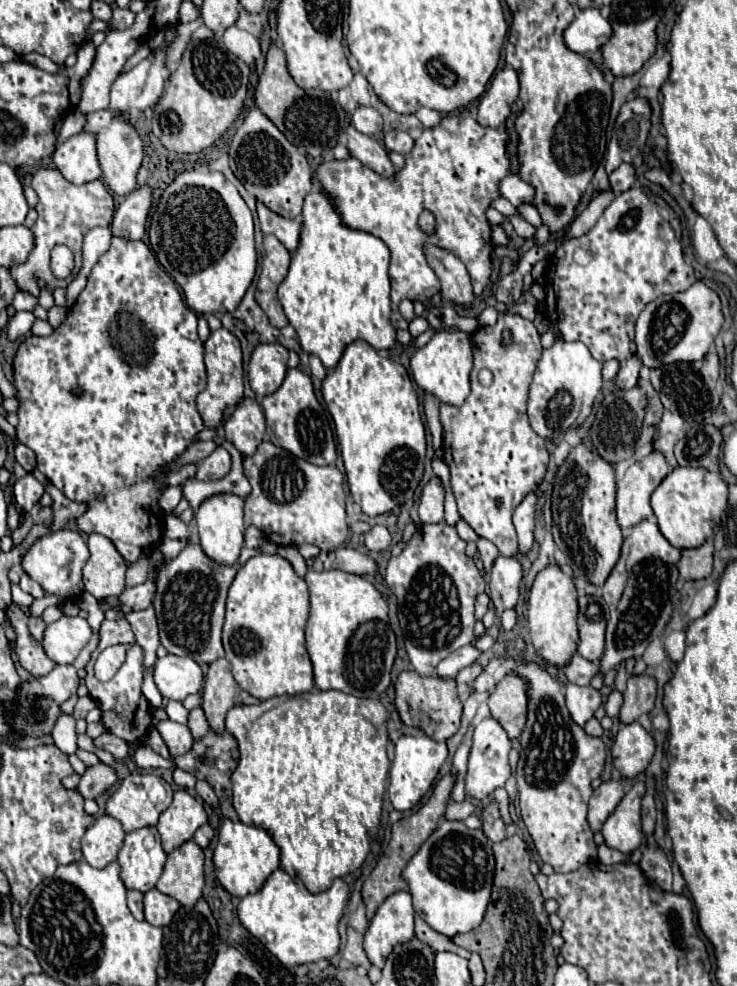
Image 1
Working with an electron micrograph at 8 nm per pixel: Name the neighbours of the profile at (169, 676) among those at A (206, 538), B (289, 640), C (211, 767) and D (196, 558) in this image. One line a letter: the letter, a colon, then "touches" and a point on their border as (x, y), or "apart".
A: apart
B: apart
C: apart
D: touches (187, 655)

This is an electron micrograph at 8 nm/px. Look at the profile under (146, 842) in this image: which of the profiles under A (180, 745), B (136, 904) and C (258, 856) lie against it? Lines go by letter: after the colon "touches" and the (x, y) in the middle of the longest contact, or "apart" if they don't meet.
A: apart
B: touches (134, 889)
C: apart

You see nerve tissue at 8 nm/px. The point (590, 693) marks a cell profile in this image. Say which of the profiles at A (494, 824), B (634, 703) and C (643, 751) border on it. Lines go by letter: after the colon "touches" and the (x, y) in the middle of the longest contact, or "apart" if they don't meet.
A: apart
B: apart
C: apart

